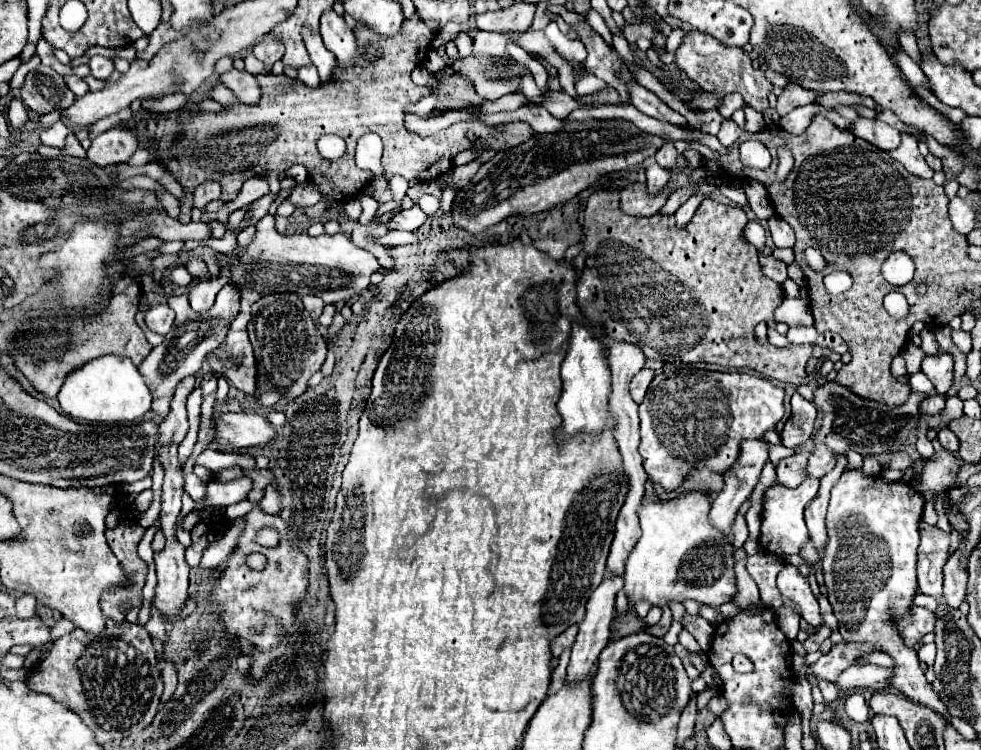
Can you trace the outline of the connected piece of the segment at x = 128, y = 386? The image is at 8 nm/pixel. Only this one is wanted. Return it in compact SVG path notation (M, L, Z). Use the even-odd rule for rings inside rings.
M104 355L78 367L78 371L72 371L58 393L58 401L62 411L74 419L98 423L136 421L150 411L152 391L138 367L128 357Z

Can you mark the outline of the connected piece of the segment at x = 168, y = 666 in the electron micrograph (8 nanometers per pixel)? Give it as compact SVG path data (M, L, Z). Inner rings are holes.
M164 659L164 669L162 669L162 679L164 679L164 695L162 695L162 699L164 701L168 701L168 697L176 689L176 681L178 681L176 675L178 675L176 663L172 663L170 659Z

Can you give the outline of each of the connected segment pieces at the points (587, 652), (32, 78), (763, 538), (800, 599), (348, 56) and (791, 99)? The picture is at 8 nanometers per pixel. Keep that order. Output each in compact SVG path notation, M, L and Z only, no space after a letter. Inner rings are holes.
M608 575L604 577L604 581L592 591L588 603L586 603L586 617L584 621L578 625L578 637L572 645L572 655L570 655L570 665L568 665L568 683L576 683L578 679L584 679L586 675L590 675L600 651L608 645L610 639L610 625L614 619L614 601L616 601L616 593L622 589L624 579L620 575Z
M50 67L30 71L22 85L22 103L38 115L64 111L74 103L74 93L66 87L64 79Z
M806 479L798 487L782 487L780 483L772 485L764 493L764 507L762 507L762 529L760 529L760 545L764 551L774 553L778 557L798 553L804 543L808 543L808 529L804 523L804 507L808 501L816 497L818 479Z
M784 565L778 573L778 589L784 599L794 601L802 609L802 619L814 627L822 625L818 601L810 589L808 577L804 577L794 565Z
M328 11L320 19L320 35L328 51L334 53L340 65L350 65L358 57L358 45L352 29L334 11Z
M788 83L784 93L778 97L776 111L778 111L780 117L784 117L790 111L794 111L796 107L804 107L804 105L814 103L814 101L816 101L816 93L814 91L806 91L802 87L798 87L796 83Z

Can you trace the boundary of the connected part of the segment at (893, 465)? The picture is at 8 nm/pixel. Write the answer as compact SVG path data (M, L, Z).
M894 453L894 455L890 457L888 469L900 469L900 471L904 471L904 469L908 469L908 467L914 467L914 461L912 461L910 455L906 455L906 453Z

